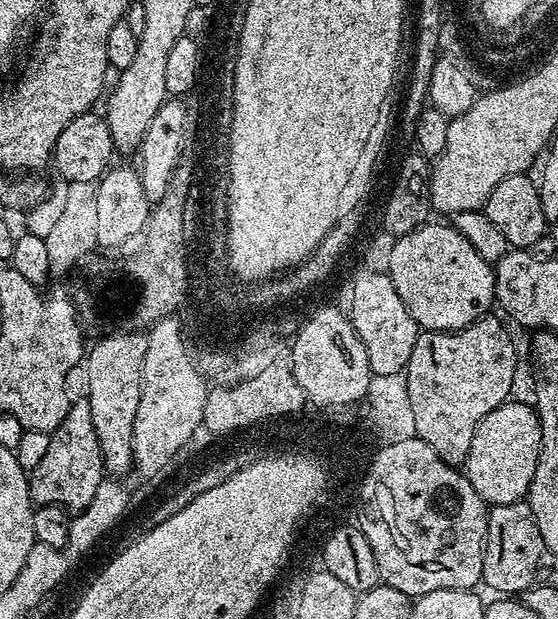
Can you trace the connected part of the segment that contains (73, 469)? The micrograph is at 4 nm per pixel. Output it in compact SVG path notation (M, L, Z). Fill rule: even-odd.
M87 398L73 399L68 405L68 413L64 421L50 433L50 447L38 462L36 468L31 469L28 477L28 489L33 505L59 504L68 510L83 510L92 504L94 494L98 494L98 486L106 479L104 455L98 442L98 430L94 430L94 414L90 414L90 402Z

